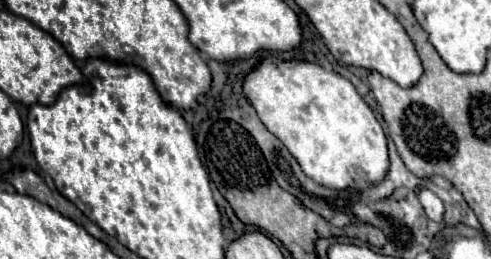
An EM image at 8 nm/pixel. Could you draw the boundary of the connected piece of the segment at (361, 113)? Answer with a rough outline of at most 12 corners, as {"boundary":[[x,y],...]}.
{"boundary":[[264,62],[244,94],[304,174],[366,190],[388,138],[340,74]]}

